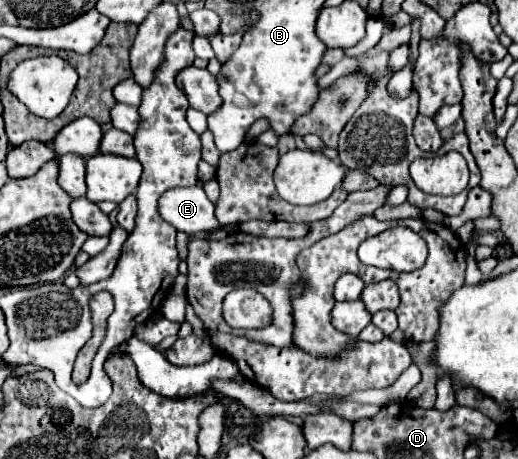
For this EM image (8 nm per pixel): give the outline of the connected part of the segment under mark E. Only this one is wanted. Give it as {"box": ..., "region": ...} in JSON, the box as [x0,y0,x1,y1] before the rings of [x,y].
{"box":[159,185,223,235],"region":[[[197,185],[163,193],[159,199],[159,213],[177,231],[187,235],[213,233],[215,229],[223,229],[215,217],[215,205]]]}

